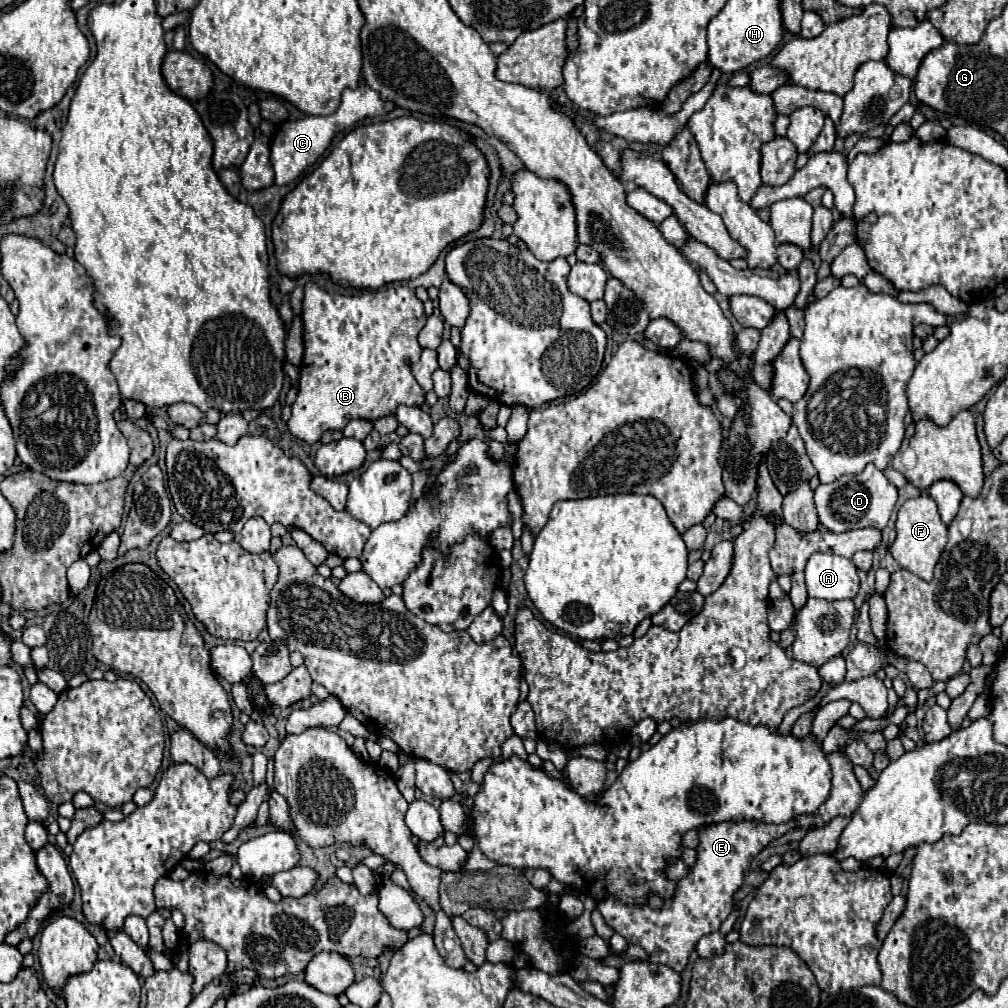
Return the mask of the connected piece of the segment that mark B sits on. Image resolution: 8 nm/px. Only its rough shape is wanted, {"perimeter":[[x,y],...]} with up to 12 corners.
{"perimeter":[[398,285],[304,291],[288,419],[316,443],[424,405],[428,315]]}

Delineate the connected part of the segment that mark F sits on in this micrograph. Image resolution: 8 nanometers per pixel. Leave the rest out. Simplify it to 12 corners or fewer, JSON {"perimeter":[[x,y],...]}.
{"perimeter":[[928,493],[898,509],[890,553],[928,581],[948,525]]}

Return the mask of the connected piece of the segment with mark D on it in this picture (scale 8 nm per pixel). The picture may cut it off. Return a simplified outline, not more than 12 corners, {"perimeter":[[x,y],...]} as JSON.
{"perimeter":[[874,463],[814,491],[834,533],[882,531],[898,489]]}

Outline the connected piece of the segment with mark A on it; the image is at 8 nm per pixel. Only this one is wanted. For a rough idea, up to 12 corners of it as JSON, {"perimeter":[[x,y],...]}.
{"perimeter":[[840,555],[806,563],[808,595],[854,599],[858,569]]}

